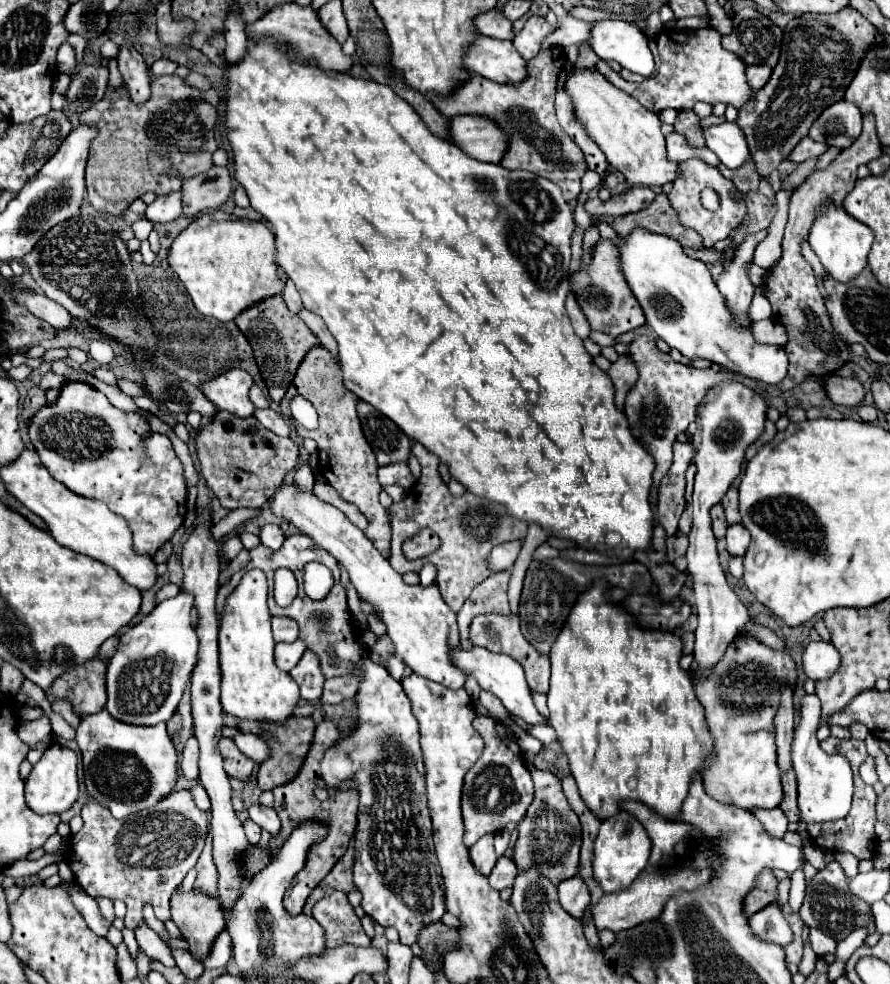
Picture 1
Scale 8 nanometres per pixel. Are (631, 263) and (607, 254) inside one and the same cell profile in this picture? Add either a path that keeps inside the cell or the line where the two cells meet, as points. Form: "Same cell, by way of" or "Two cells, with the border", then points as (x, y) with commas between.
Two cells, with the border (617, 244), (622, 275), (625, 277), (626, 285), (629, 285), (629, 288), (633, 291), (634, 297), (637, 297), (638, 302)

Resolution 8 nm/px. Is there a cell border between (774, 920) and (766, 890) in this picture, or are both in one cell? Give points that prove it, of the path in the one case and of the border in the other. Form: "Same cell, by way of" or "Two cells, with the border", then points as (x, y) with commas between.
Two cells, with the border (749, 917), (759, 912), (759, 910), (763, 910), (763, 908), (766, 908), (767, 906), (775, 905), (781, 909)

